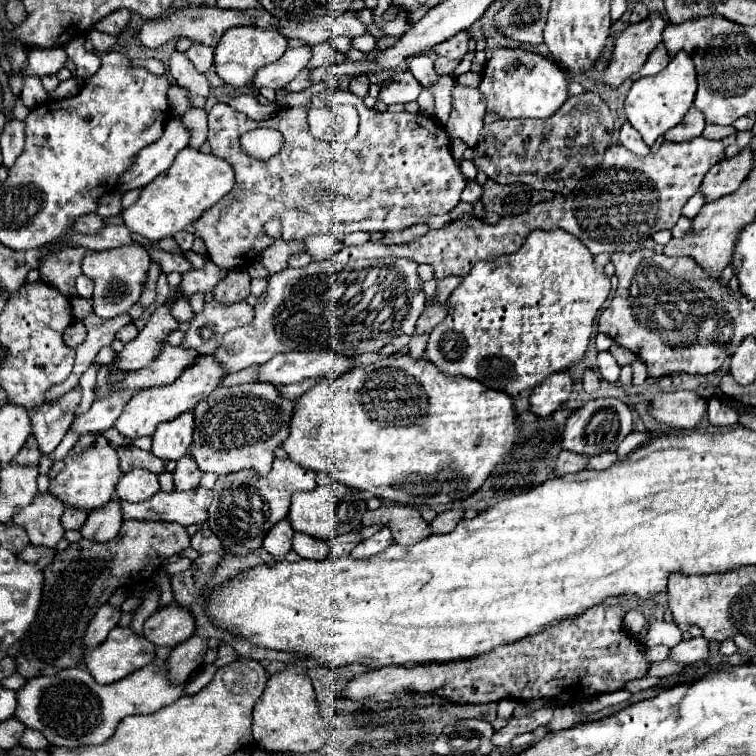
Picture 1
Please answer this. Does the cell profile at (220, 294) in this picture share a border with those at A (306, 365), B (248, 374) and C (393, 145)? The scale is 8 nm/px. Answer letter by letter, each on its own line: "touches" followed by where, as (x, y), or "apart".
A: apart
B: apart
C: touches (237, 268)

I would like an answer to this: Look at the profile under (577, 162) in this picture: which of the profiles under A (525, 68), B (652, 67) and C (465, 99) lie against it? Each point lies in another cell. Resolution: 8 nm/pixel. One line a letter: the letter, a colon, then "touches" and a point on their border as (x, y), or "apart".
A: touches (559, 109)
B: apart
C: touches (478, 136)

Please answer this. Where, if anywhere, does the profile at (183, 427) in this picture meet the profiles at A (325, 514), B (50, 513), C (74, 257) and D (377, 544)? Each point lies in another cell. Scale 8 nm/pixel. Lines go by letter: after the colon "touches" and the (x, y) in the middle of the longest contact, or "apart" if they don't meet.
A: apart
B: apart
C: apart
D: apart

